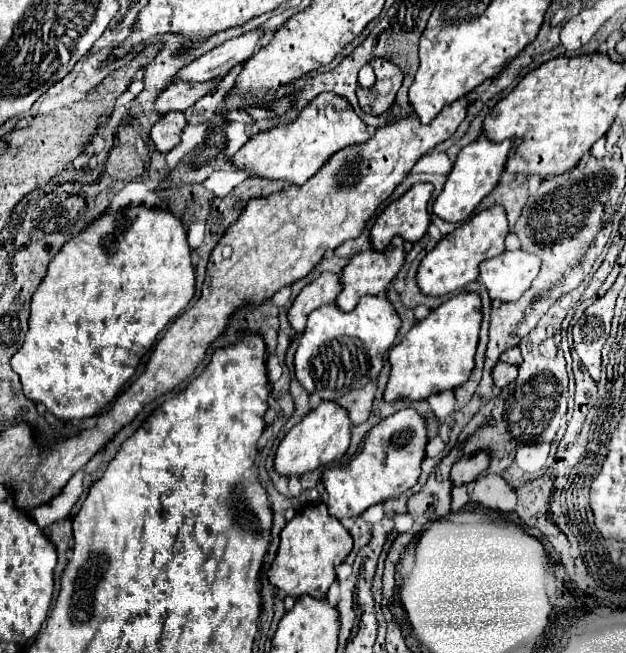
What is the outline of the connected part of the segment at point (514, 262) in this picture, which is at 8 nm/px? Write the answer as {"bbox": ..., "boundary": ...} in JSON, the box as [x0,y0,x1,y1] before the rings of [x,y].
{"bbox":[479,251,541,301],"boundary":[[[505,251],[493,259],[487,259],[481,263],[481,273],[479,273],[479,281],[485,285],[491,301],[517,301],[533,283],[533,279],[537,277],[539,269],[541,269],[541,259],[537,255],[531,255],[527,251]]]}

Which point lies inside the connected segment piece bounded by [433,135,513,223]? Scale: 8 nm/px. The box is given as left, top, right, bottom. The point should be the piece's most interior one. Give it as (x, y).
(478, 167)

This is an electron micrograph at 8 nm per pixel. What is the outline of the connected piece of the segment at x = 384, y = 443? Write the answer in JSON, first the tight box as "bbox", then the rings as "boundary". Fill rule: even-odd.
{"bbox":[321,409,427,519],"boundary":[[[401,409],[395,415],[377,423],[347,465],[329,467],[323,471],[321,481],[327,491],[329,513],[337,519],[359,517],[371,505],[383,503],[391,497],[403,495],[413,487],[421,473],[421,461],[425,459],[427,429],[425,419],[415,409]]]}

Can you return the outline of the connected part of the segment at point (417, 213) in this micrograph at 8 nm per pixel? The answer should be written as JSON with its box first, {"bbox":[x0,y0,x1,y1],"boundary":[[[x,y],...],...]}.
{"bbox":[371,183,433,251],"boundary":[[[415,183],[403,197],[385,207],[371,227],[371,245],[375,251],[383,251],[393,237],[401,237],[405,243],[419,241],[429,227],[429,199],[433,185]]]}

